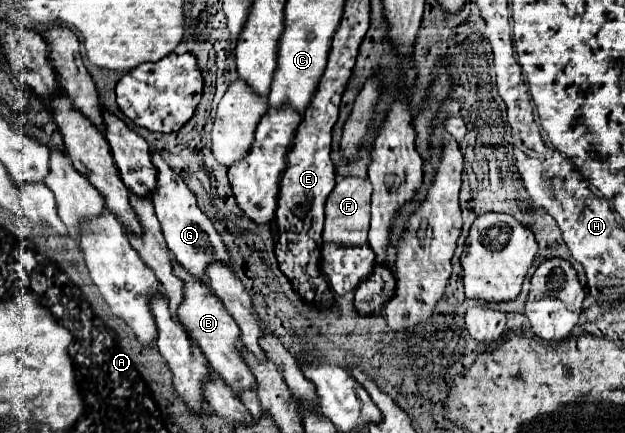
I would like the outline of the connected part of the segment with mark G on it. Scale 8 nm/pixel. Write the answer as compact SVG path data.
M152 149L150 153L152 153L152 161L156 165L156 171L158 171L158 183L156 183L156 191L152 195L152 203L156 207L156 217L160 221L166 245L186 271L190 271L196 279L202 279L206 283L206 267L210 265L210 261L220 259L230 267L228 251L226 251L220 235L212 227L212 221L198 209L196 197L188 189L188 185L182 181L182 177L166 165L166 161L160 157L158 151Z

